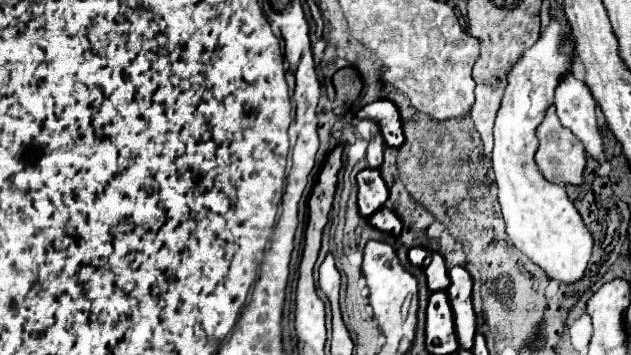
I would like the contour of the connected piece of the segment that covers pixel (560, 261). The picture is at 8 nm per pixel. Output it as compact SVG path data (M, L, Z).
M552 19L540 33L540 39L520 55L508 73L508 85L494 121L492 171L498 183L498 201L502 205L506 233L514 247L544 269L548 279L562 285L574 285L586 273L594 241L588 227L582 223L580 213L570 203L564 185L546 181L534 163L534 153L538 149L536 129L542 123L546 109L554 103L558 83L572 69L572 55L560 51L564 39L574 47L570 27Z

